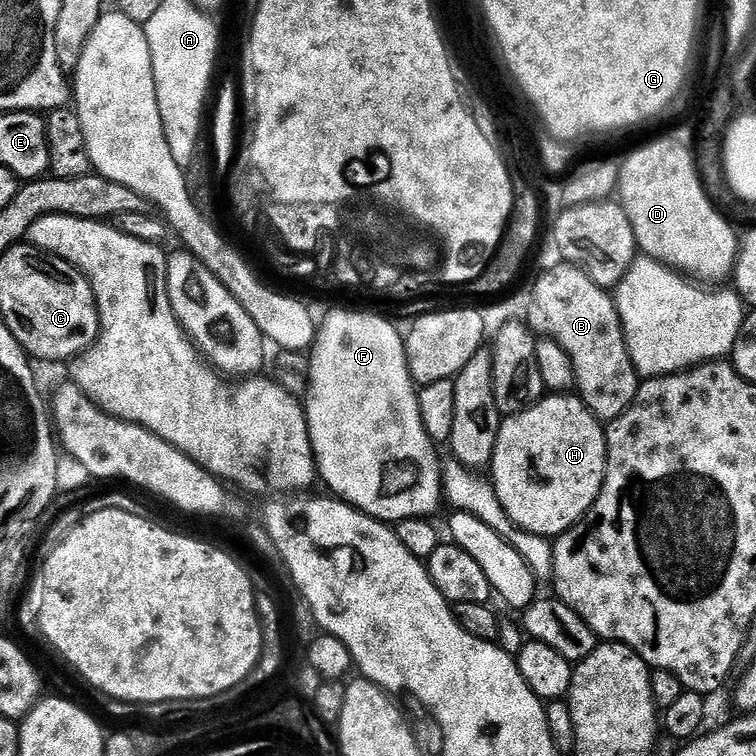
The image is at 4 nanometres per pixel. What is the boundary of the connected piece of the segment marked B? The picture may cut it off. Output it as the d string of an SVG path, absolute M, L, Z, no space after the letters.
M559 262L548 268L536 280L532 288L532 301L528 304L526 323L533 332L553 340L562 350L570 354L574 366L576 388L584 405L601 422L617 420L632 405L642 380L632 365L628 347L624 341L624 328L620 325L620 315L616 312L616 301L605 289L599 288L588 273L580 266L569 262Z

